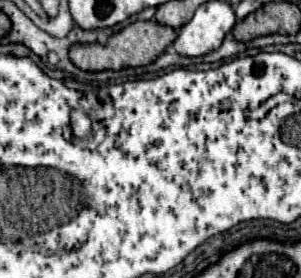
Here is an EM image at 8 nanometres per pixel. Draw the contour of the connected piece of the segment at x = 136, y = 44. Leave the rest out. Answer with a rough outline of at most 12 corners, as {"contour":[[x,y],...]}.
{"contour":[[154,20],[128,24],[106,46],[74,44],[86,72],[152,64],[176,30]]}

